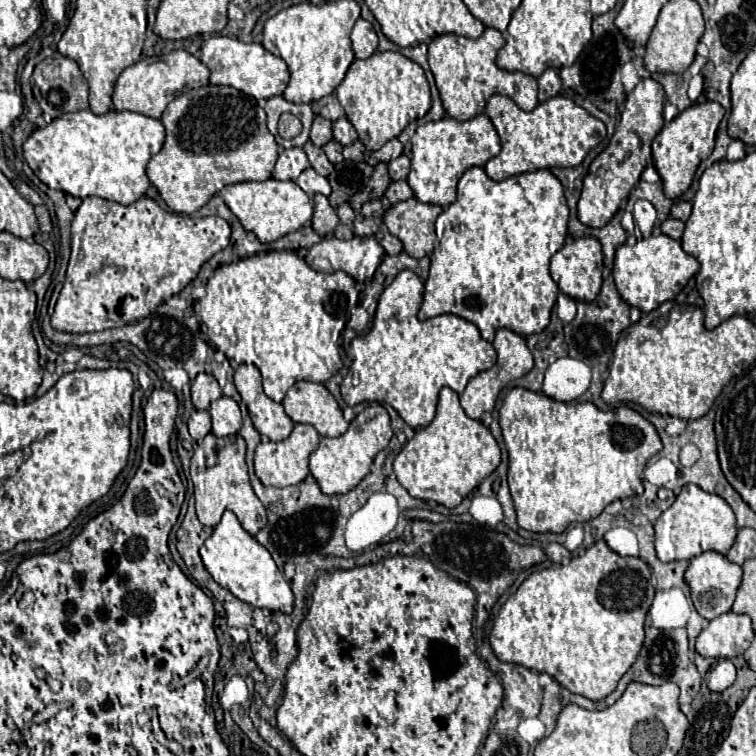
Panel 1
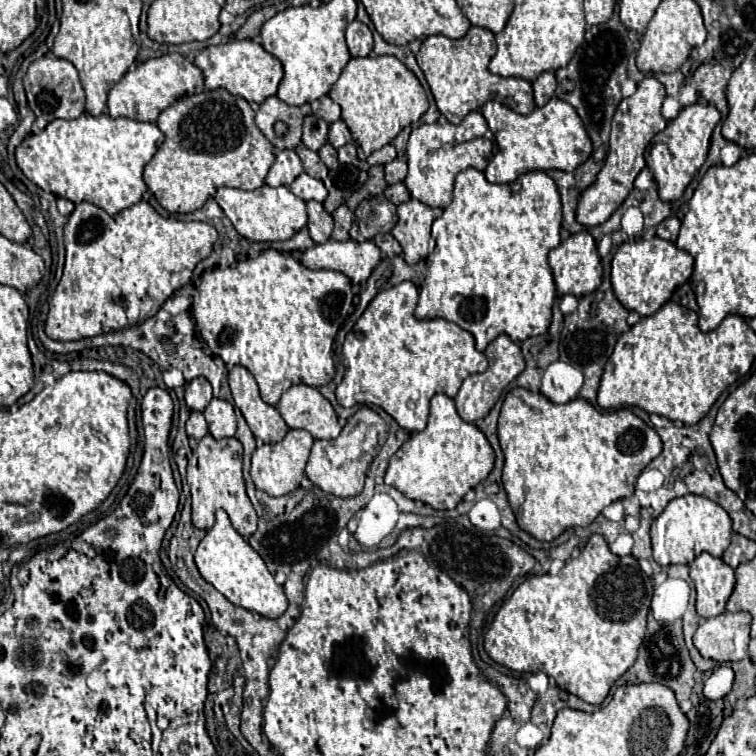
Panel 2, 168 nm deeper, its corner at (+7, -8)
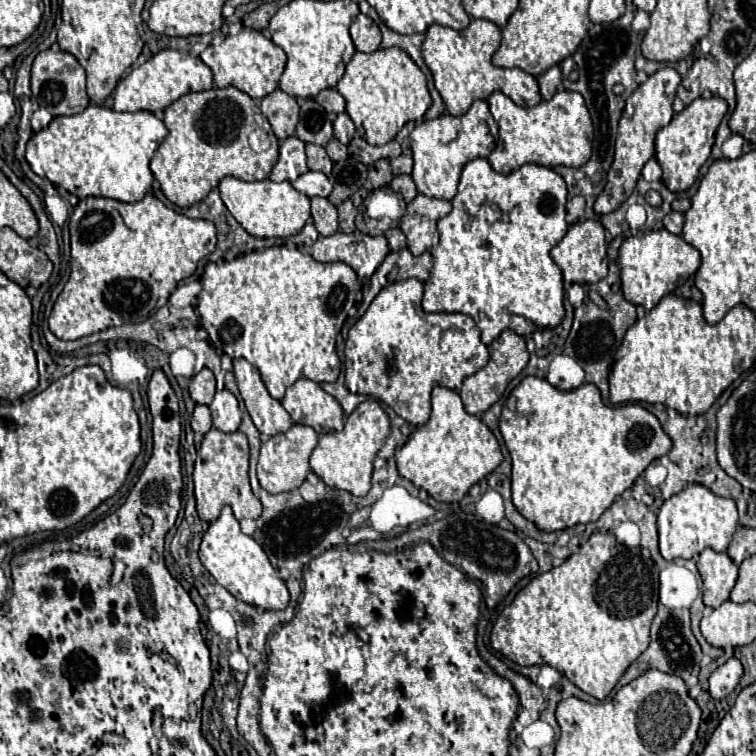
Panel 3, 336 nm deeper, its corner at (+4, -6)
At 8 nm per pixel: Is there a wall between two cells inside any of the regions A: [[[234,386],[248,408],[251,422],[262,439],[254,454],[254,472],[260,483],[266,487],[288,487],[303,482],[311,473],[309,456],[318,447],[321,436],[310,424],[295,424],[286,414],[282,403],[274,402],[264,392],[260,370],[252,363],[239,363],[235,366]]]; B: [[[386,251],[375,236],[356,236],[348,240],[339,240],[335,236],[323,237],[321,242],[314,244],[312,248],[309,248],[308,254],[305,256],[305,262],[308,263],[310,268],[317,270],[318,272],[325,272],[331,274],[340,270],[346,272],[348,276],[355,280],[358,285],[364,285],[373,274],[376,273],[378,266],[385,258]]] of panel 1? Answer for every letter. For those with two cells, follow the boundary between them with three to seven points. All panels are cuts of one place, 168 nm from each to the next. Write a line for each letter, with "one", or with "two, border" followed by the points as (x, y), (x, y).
A: two, border (295, 424), (284, 439), (272, 441), (264, 437), (262, 438)
B: one

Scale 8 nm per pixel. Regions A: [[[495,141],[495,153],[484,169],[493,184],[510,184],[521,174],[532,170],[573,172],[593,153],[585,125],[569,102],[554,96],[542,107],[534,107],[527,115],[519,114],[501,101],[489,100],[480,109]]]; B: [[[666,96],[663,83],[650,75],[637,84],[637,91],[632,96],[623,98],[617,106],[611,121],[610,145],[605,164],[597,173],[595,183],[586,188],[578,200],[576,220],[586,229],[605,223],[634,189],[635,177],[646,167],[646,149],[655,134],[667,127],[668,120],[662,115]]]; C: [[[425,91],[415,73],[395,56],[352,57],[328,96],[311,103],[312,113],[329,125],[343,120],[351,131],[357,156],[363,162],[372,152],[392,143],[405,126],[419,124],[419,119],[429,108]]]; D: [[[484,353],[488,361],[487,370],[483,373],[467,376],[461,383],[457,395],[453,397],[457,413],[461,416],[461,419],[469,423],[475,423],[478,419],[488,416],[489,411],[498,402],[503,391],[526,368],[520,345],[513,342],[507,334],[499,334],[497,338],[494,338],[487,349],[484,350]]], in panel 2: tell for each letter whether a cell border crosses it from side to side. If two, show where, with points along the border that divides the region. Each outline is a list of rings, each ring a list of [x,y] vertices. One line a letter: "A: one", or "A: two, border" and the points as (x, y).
A: one
B: one
C: two, border (328, 96), (340, 108), (340, 119)
D: one

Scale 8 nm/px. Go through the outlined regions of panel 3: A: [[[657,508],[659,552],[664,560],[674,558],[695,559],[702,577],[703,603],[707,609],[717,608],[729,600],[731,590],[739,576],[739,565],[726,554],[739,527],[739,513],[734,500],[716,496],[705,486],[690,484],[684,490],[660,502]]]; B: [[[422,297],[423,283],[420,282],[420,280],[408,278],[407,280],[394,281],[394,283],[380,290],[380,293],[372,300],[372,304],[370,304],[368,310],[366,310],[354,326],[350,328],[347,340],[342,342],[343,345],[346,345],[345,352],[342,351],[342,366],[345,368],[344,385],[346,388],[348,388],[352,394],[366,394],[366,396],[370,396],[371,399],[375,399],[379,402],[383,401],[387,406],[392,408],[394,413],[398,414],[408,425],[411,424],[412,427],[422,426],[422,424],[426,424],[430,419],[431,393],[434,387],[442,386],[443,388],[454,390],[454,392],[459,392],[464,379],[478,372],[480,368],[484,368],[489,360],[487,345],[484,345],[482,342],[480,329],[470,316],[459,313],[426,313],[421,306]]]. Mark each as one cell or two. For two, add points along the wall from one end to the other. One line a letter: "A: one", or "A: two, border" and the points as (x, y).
A: two, border (725, 553), (706, 547), (695, 559)
B: one

